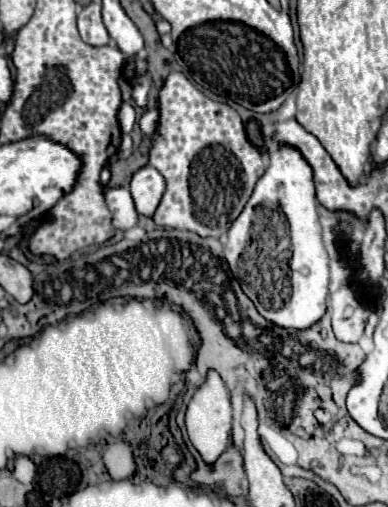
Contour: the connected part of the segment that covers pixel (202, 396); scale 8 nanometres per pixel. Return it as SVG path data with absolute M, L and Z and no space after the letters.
M215 370L207 372L207 380L195 390L193 398L189 400L185 410L185 426L187 426L189 442L201 454L205 464L213 466L219 460L219 456L229 448L231 428L233 428L233 408L231 408L229 390Z

